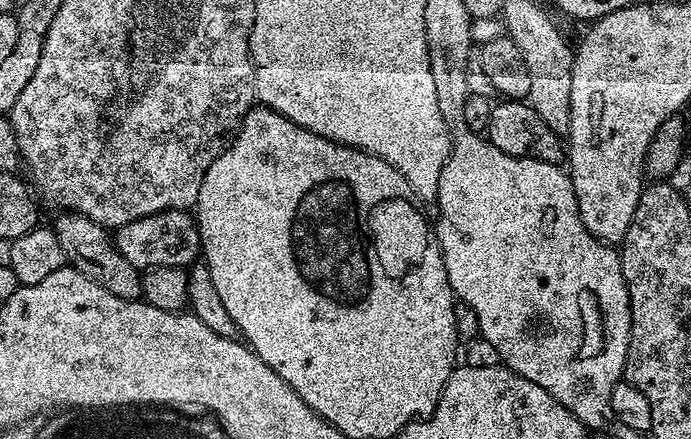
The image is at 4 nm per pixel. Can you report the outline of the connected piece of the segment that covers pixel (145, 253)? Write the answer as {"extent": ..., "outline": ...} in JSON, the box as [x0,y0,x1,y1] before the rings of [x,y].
{"extent":[114,208,201,270],"outline":[[[183,208],[162,210],[146,218],[138,218],[126,226],[115,229],[114,239],[122,258],[130,266],[147,270],[149,268],[183,268],[197,263],[201,255],[200,227],[191,211]]]}

